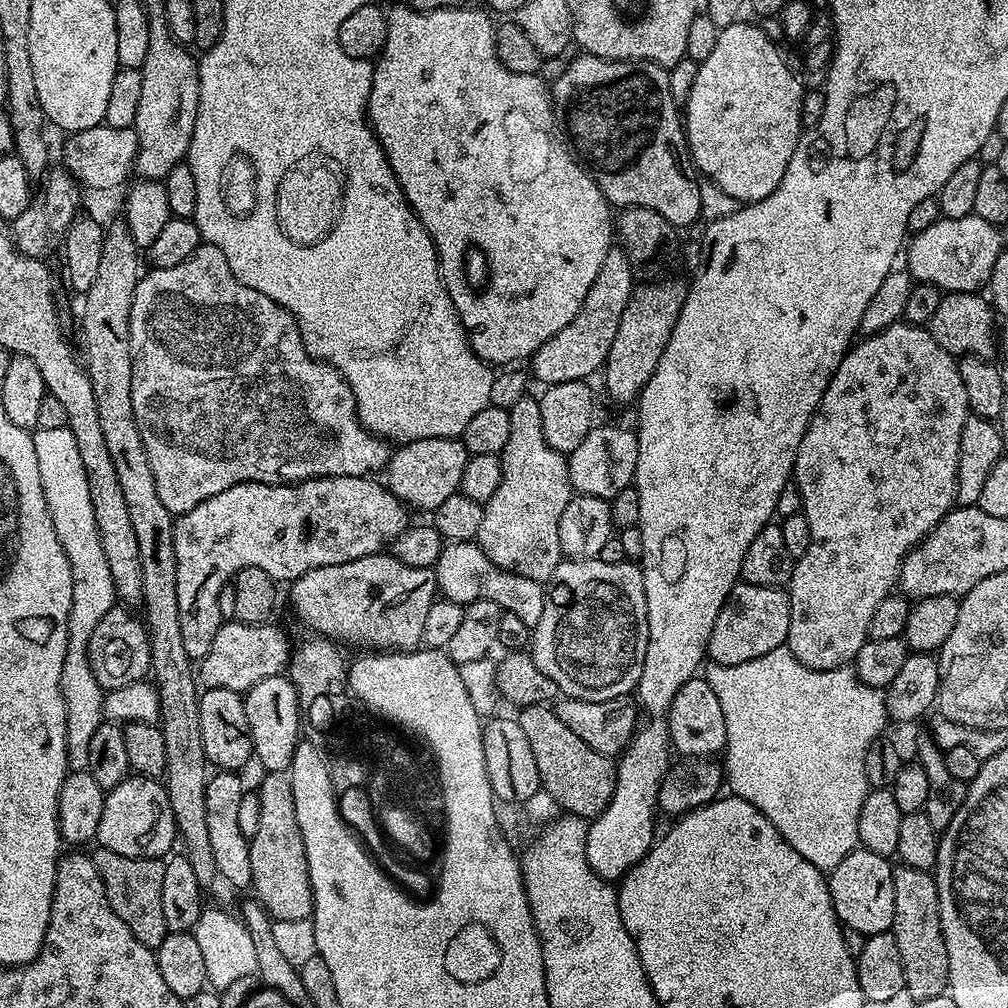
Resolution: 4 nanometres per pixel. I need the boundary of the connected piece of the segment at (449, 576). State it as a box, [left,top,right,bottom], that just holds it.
[433,541,545,630]

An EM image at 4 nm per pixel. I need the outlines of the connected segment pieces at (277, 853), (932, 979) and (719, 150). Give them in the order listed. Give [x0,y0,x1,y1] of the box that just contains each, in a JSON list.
[[250,772,312,921],[890,866,950,1002],[682,22,806,205]]

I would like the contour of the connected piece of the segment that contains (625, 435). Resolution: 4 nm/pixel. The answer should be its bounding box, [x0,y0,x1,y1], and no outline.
[567,424,638,501]

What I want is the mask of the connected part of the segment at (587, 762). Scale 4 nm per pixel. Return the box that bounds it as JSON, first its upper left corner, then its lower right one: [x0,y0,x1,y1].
[518,704,616,822]

